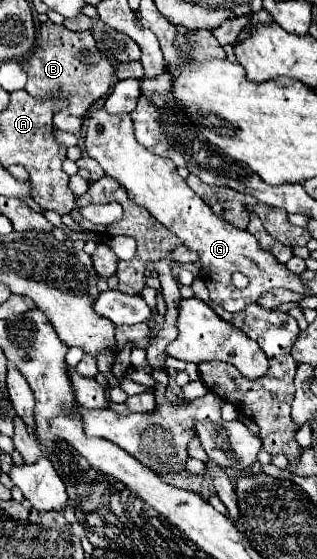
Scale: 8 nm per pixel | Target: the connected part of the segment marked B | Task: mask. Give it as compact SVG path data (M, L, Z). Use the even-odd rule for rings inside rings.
M53 21L41 23L37 49L21 65L29 73L29 79L25 85L27 93L31 93L33 97L51 97L55 91L59 91L61 95L69 97L69 101L71 101L69 109L53 115L53 127L61 129L61 131L69 131L69 133L77 133L81 129L81 119L83 119L85 111L89 109L89 105L93 101L97 101L111 89L115 71L117 71L113 65L113 59L109 59L105 55L97 55L97 45L95 45L91 31L75 33L75 31L69 31L65 25L57 25ZM81 49L91 51L89 65L83 65L79 61Z

